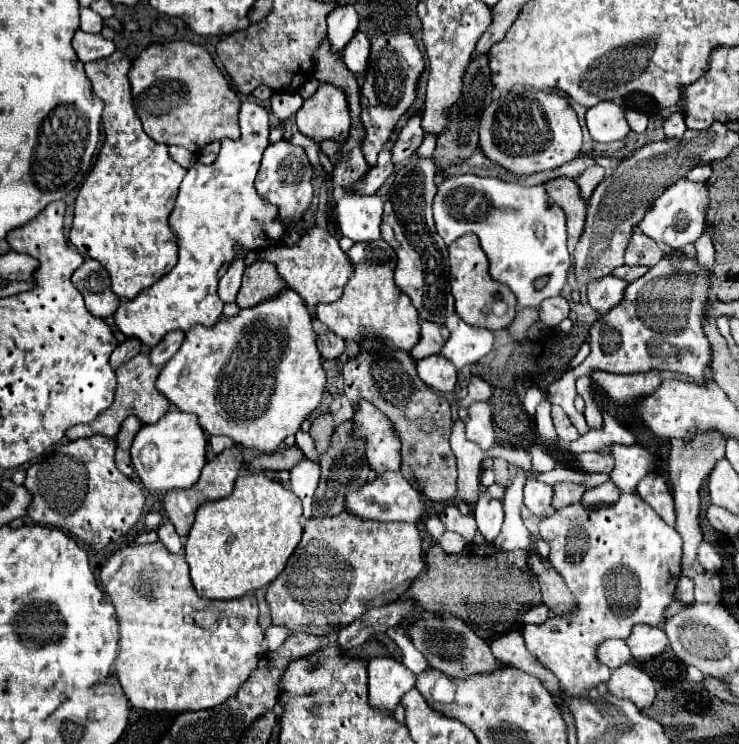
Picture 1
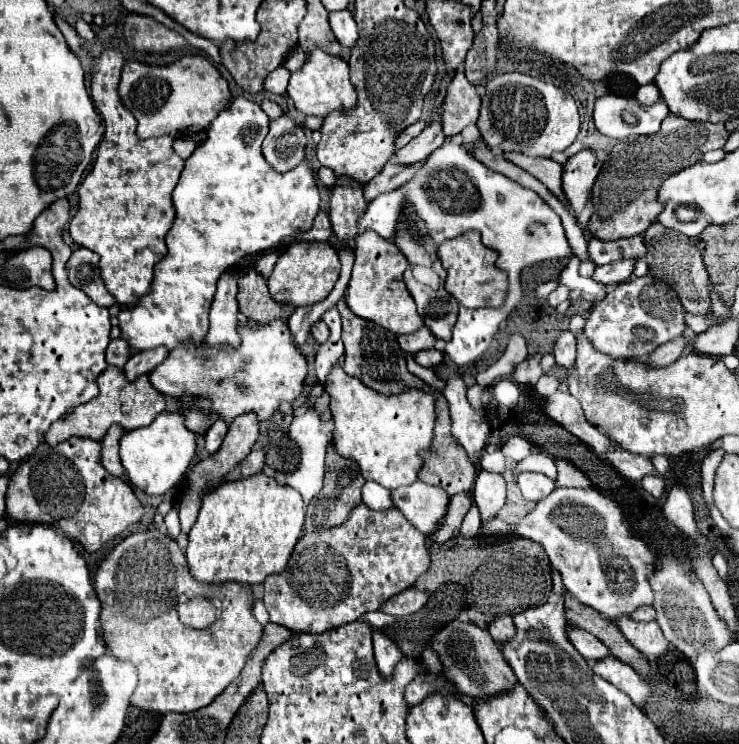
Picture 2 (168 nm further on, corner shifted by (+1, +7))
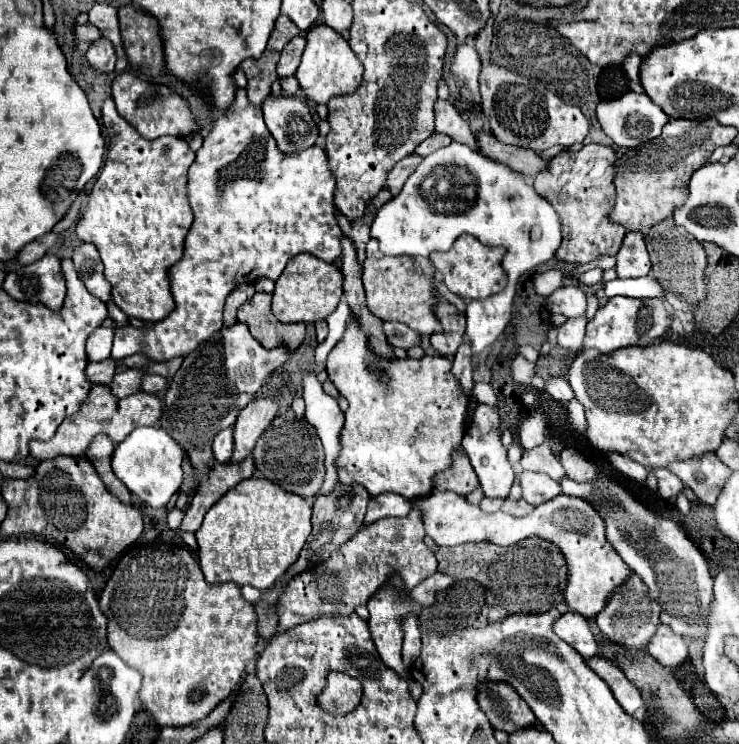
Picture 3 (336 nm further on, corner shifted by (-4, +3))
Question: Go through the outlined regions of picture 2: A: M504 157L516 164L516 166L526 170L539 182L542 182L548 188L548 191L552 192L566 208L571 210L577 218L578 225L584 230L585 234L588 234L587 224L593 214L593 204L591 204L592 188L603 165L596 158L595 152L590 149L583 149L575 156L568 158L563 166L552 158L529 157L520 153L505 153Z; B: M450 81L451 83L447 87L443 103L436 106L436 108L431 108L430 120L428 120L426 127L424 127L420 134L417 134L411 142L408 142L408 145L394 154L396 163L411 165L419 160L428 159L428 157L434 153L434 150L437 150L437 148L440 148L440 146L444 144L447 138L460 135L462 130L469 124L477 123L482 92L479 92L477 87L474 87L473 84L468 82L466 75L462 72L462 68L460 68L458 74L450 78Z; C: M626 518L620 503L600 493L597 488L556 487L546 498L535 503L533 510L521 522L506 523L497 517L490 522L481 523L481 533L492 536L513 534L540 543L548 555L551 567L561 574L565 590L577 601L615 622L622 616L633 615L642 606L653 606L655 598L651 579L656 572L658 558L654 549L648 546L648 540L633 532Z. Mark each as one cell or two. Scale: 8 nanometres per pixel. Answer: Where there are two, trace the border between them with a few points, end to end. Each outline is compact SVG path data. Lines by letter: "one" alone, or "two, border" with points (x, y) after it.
A: two, border (563, 166), (561, 187), (570, 208)
B: two, border (443, 103), (442, 129), (448, 137)
C: one

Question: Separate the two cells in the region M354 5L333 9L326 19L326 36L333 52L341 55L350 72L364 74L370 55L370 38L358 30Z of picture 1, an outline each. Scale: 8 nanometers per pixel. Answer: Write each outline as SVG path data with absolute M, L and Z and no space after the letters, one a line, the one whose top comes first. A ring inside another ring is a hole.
M343 5L333 9L326 19L326 36L329 38L333 52L341 55L345 45L352 40L358 28L359 16L357 16L354 5Z
M357 30L352 40L345 45L341 58L350 72L364 74L370 55L370 38L366 33Z

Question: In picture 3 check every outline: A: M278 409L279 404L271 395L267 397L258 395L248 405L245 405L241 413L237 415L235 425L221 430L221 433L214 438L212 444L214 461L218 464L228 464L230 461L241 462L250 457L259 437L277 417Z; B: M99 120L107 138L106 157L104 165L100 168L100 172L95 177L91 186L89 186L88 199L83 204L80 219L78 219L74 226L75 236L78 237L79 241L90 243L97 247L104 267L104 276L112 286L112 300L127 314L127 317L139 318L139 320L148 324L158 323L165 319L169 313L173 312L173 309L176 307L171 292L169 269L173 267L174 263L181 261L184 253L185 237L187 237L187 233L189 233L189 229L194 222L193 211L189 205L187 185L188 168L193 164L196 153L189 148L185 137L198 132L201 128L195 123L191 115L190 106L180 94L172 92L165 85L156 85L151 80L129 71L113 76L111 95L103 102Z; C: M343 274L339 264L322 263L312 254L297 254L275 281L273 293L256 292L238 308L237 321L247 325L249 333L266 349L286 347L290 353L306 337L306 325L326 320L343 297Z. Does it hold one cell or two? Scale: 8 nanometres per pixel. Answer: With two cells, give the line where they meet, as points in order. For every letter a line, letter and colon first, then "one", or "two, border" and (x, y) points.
A: two, border (232, 427), (233, 444), (232, 460)
B: two, border (111, 96), (118, 113), (145, 138), (151, 139), (169, 134), (184, 139)
C: two, border (272, 293), (271, 310), (281, 322), (302, 322), (305, 325)

